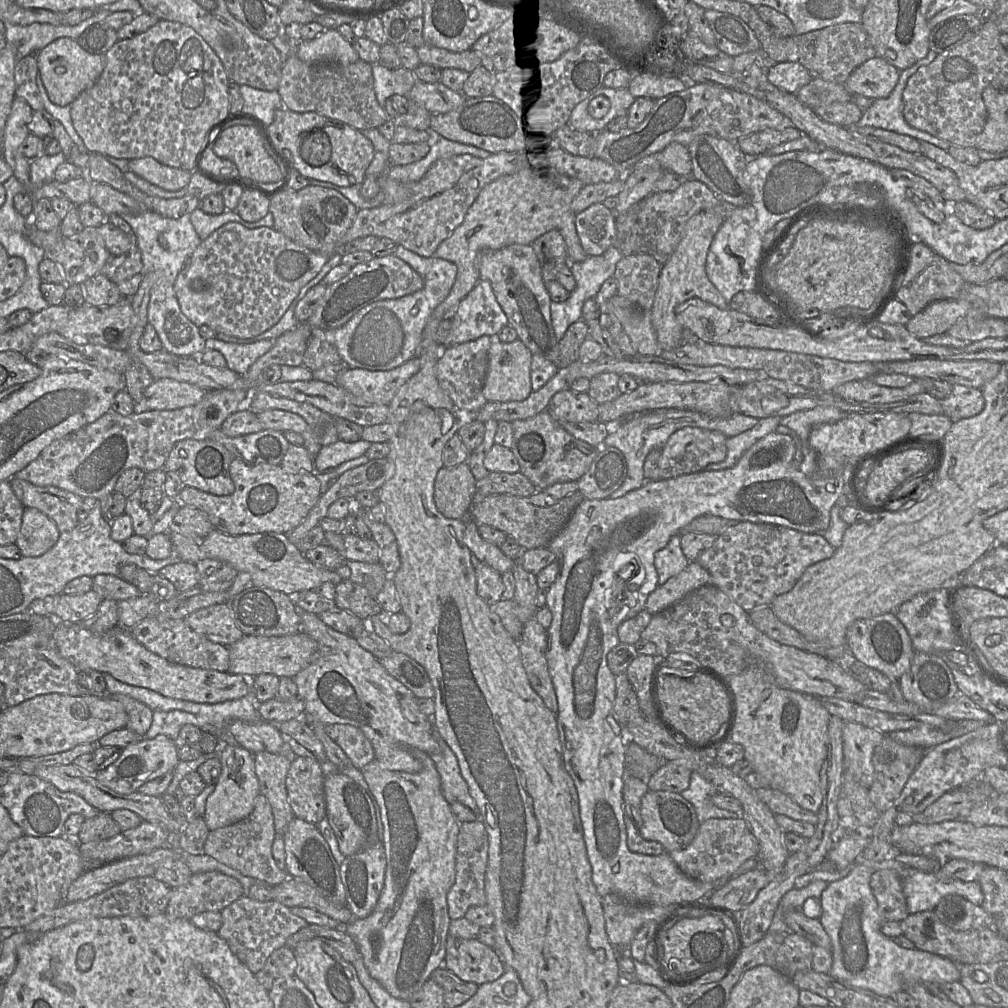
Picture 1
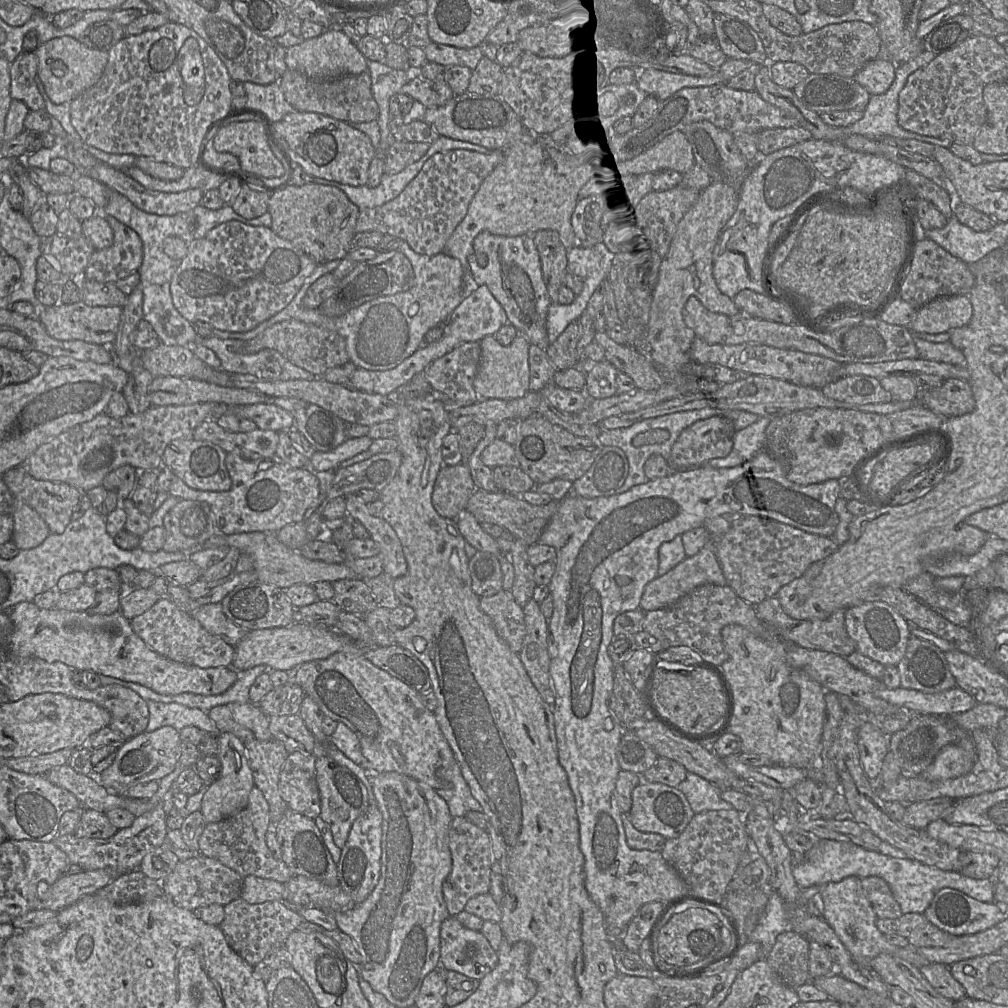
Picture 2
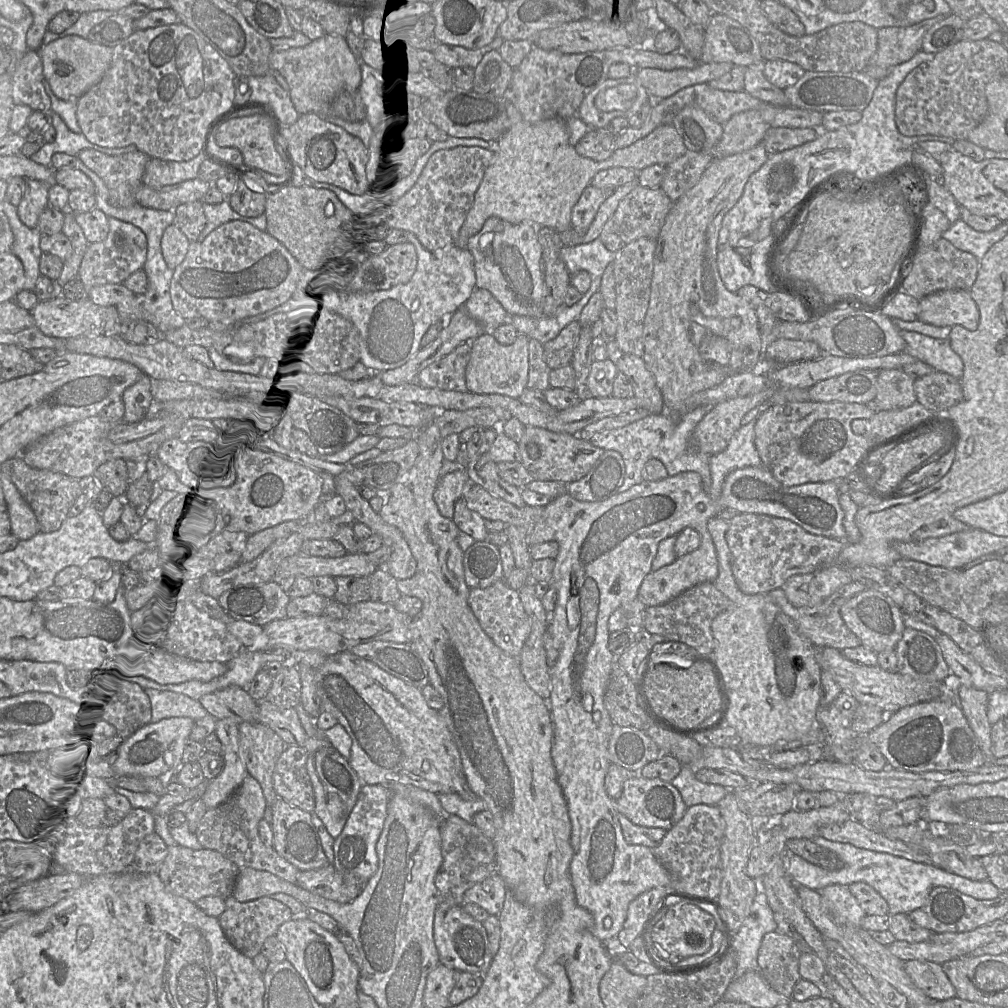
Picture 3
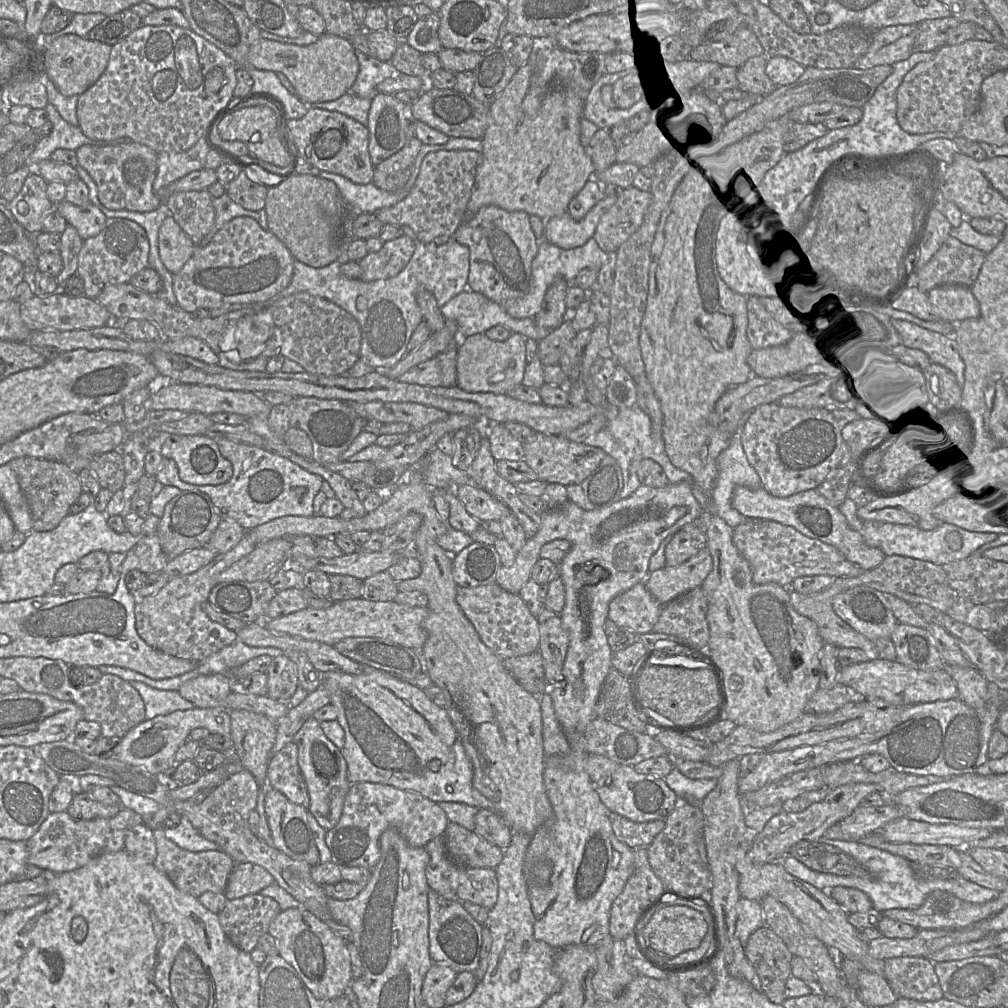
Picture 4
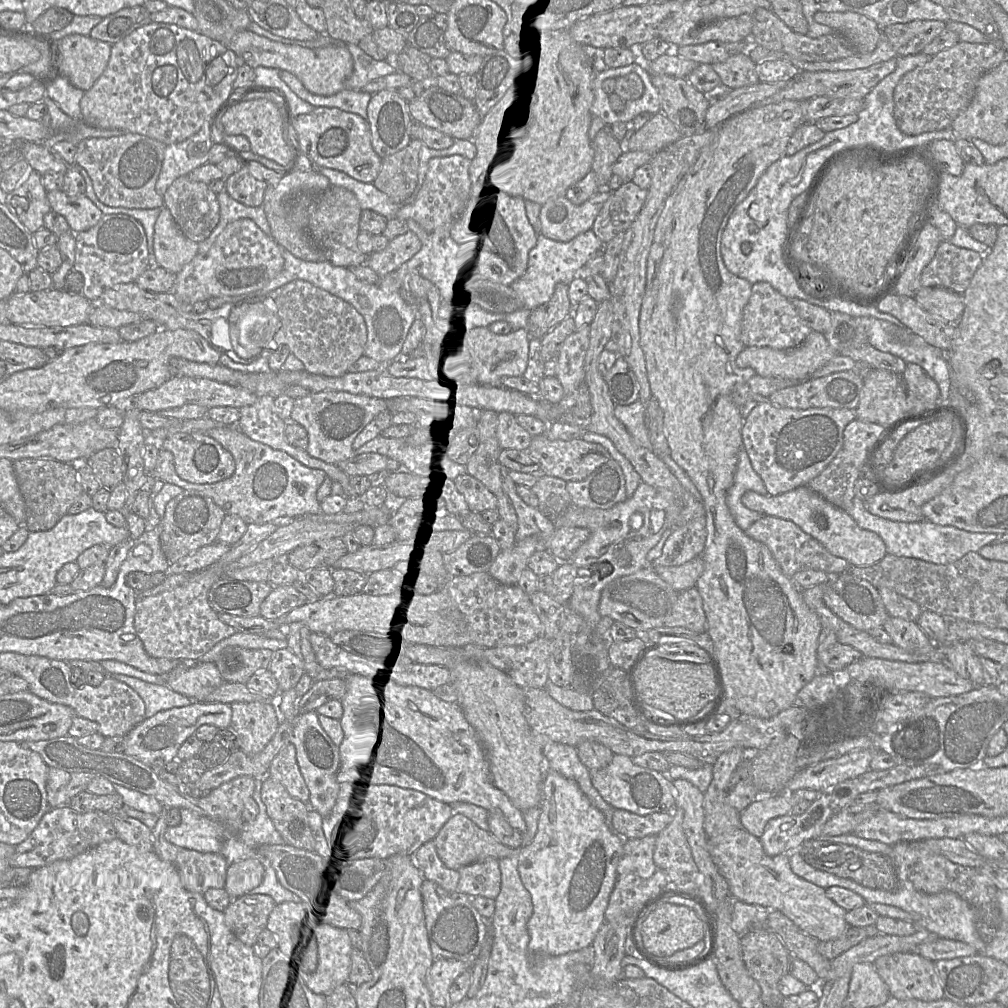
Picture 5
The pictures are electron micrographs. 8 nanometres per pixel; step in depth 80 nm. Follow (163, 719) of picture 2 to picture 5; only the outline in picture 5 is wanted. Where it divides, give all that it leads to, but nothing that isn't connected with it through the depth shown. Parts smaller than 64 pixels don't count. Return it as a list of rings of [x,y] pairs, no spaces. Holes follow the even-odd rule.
[[[106,674],[114,677],[118,681],[121,681],[127,684],[129,687],[134,689],[142,698],[145,704],[145,717],[150,718],[155,715],[157,712],[176,708],[176,707],[183,707],[188,706],[194,702],[193,699],[190,699],[180,693],[173,691],[165,684],[154,684],[150,682],[146,682],[139,678],[123,675],[123,674]]]

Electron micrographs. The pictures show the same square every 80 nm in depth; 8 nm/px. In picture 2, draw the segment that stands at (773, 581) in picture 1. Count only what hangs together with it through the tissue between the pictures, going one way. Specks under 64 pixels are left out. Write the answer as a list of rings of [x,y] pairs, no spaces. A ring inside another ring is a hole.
[[[759,516],[735,517],[728,531],[714,539],[714,544],[726,585],[752,606],[775,596],[781,587],[800,577],[811,564],[839,548],[831,537],[807,533]]]

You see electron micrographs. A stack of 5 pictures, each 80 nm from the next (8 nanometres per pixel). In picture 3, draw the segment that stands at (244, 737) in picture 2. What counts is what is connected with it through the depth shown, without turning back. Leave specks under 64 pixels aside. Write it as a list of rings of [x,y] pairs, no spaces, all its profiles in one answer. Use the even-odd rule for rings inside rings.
[[[229,686],[202,696],[197,700],[216,720],[230,719],[241,722],[258,722],[258,702],[245,689]]]

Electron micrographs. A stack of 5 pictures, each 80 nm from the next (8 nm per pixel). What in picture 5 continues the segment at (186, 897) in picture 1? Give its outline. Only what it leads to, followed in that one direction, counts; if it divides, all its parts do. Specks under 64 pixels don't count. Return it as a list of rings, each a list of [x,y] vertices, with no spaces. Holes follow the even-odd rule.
[[[163,807],[152,829],[153,851],[175,867],[184,888],[200,894],[210,888],[224,888],[229,867],[226,859],[220,854],[201,853],[171,844],[165,839],[167,828],[167,808]]]

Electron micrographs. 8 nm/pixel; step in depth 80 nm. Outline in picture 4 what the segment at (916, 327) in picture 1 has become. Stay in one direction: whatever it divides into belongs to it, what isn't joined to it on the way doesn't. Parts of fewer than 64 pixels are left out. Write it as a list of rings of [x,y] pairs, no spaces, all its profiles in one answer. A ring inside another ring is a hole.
[[[942,285],[927,292],[927,298],[933,308],[936,319],[944,322],[960,322],[978,318],[979,302],[970,287],[960,285]]]

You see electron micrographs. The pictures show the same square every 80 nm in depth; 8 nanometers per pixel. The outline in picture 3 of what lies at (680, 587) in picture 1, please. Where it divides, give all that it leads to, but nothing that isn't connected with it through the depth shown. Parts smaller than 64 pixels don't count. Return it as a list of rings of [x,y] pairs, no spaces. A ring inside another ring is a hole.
[[[708,523],[690,525],[701,536],[700,546],[690,554],[677,558],[673,563],[650,572],[643,580],[638,598],[646,607],[663,605],[688,589],[702,583],[713,583],[718,575],[718,560],[712,538],[707,530]]]

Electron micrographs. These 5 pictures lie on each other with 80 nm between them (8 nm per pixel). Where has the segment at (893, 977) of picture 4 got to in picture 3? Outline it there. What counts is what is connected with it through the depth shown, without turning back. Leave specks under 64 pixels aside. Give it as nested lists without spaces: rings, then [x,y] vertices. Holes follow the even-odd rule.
[[[908,960],[904,962],[904,967],[913,983],[932,1001],[956,997],[956,990],[940,964]]]

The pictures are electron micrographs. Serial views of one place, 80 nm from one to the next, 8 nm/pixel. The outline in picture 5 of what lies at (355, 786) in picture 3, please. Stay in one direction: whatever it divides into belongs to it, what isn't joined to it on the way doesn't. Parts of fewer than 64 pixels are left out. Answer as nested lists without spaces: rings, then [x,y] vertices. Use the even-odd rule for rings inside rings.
[[[291,688],[278,694],[276,707],[282,720],[293,721],[290,743],[296,749],[296,761],[309,790],[309,802],[307,803],[309,803],[312,810],[317,811],[324,818],[331,813],[340,789],[340,784],[337,781],[337,771],[340,763],[339,747],[333,743],[320,726],[315,711],[298,714],[299,700],[295,688]]]

